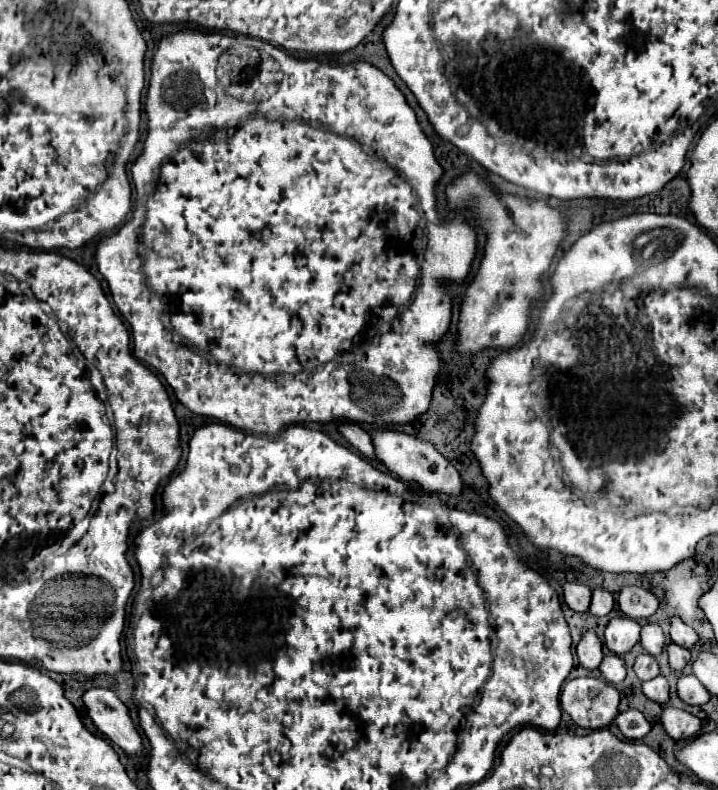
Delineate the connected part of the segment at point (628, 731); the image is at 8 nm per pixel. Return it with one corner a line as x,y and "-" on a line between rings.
629,709
625,713
619,713
615,717
615,725
623,733
623,737
629,739
629,741
643,739
649,733
649,729
651,729
651,725
645,719
645,715
641,711
637,711
637,709

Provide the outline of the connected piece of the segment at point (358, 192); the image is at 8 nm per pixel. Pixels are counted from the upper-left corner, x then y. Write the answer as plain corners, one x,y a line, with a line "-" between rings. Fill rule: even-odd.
179,31
179,33
165,37
155,51
153,65
151,65
149,91
145,97
145,113
147,113
149,131
147,131
147,137
143,143
143,153
139,155
139,159
131,167
132,182
137,193
138,205
140,205
139,211
143,209
141,205
145,205
145,213
142,210
139,215
135,215
135,219
125,223
119,231
103,237
99,247
97,247
99,271
111,289
115,307
119,309
119,313
123,315
123,319
131,327
135,357
139,361
145,361
155,371
159,371
165,377
165,381
171,385
179,403
183,403
189,411
193,411
197,415
205,415
205,417
215,417
225,425
229,423
231,427
251,431
257,435
277,435
285,427
289,427
293,423
301,423
301,421
321,421
321,423
355,421
355,423
369,423
371,427
387,427
387,425
403,425
403,423
409,423
415,417
423,415
429,409
431,389
435,387
435,377
441,369
441,361
439,361
439,355
435,351
435,343
445,335
445,331
449,329
449,323
451,323
451,297
449,297
443,283
445,281
455,281
455,283
465,281
465,277
471,269
473,257
477,253
477,235
475,235
473,227
469,227
465,223
463,211
447,213
447,219
443,219
439,215
435,183
443,175
443,169
435,161
433,147
431,147
429,139
421,131
413,109
407,105
403,93
395,87
395,83
383,71
379,71
377,67
373,67
365,61
351,63
351,65
329,65
329,63
319,63
315,59
299,61
299,59
293,59
291,55
287,55
285,51
281,51
265,41
253,39
253,37
243,37
243,35
229,37
223,33
-
421,227
428,242
424,259
420,264
421,274
419,277
417,251
419,251
421,237
423,237
423,233
419,231
-
139,233
141,233
141,243
145,245
145,241
147,241
147,245
145,245
145,249
147,249
145,259
147,261
143,261
143,257
139,255
-
365,341
367,341
367,347
359,353
359,359
357,359
359,345

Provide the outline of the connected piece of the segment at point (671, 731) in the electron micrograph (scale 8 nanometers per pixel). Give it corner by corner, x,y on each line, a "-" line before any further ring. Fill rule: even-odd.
665,705
659,719
661,719
665,733
673,739
689,739
689,737
699,735
699,731
701,731
701,721
683,709

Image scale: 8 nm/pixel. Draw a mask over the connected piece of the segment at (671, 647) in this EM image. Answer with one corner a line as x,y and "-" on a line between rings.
675,643
667,645
667,653
669,653
669,665
671,665
673,671
681,671
691,659
689,651
685,647
681,647
681,645
675,645

